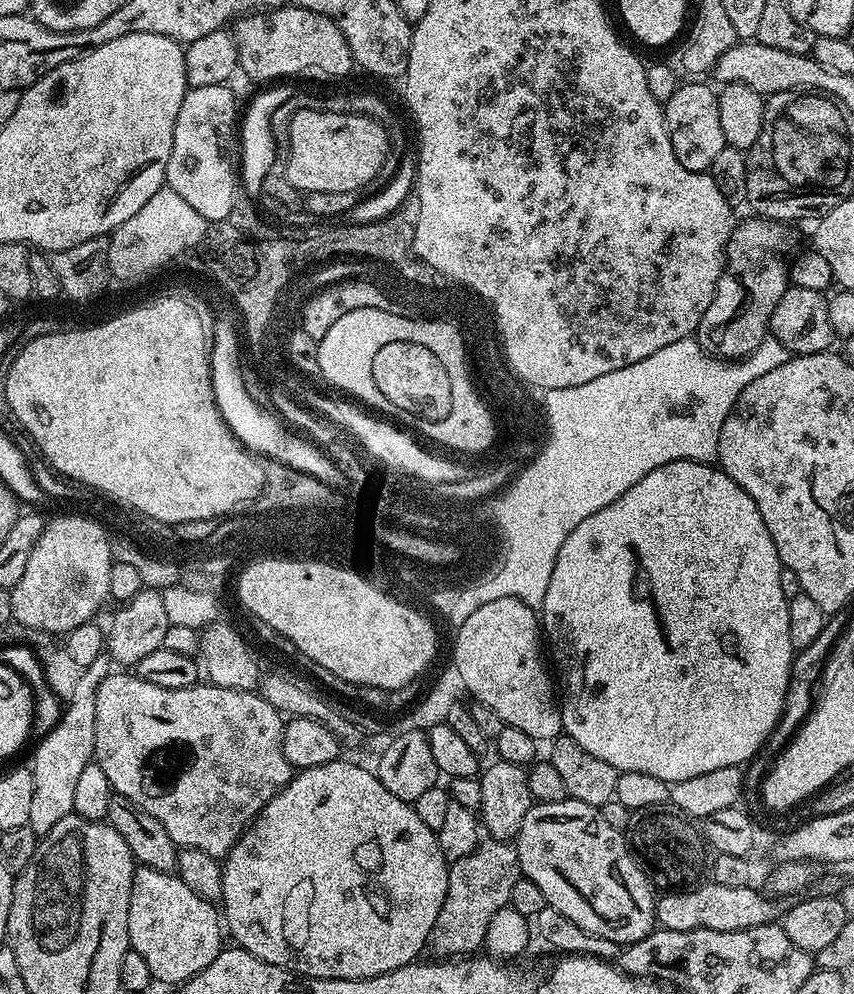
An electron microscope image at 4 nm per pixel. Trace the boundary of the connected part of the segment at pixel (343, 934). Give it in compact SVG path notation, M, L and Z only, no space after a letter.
M337 758L322 766L299 769L292 781L278 794L274 794L270 802L266 802L264 809L222 861L224 873L219 903L222 905L222 920L227 935L229 932L236 939L233 941L254 954L254 958L262 958L262 962L270 962L310 978L374 978L413 963L419 957L416 955L429 943L434 930L434 918L438 918L438 910L442 910L442 902L446 898L450 861L442 854L442 846L438 846L437 832L430 830L430 826L418 818L415 807L409 801L394 798L394 794L382 786L379 775L373 769L371 772L360 764L351 764L344 759Z

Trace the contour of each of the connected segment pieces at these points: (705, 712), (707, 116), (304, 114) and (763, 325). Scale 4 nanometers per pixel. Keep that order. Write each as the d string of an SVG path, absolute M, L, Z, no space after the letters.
M675 460L666 466L658 466L658 470L650 470L642 482L634 482L626 494L622 494L610 506L602 506L598 514L590 514L574 530L570 530L566 542L562 542L562 550L558 550L558 558L554 562L554 574L550 574L550 586L546 586L546 598L542 605L542 632L546 637L546 644L552 647L552 660L555 675L558 677L558 703L560 705L560 721L564 723L563 735L568 736L582 750L594 754L594 758L602 758L602 762L610 762L622 772L637 772L638 774L654 774L654 778L662 778L669 786L682 782L686 778L694 778L697 774L707 774L710 770L722 770L722 766L744 766L744 763L755 754L759 748L765 747L766 741L776 728L777 722L784 709L784 699L788 689L788 679L792 669L794 649L790 642L790 614L786 594L782 594L782 578L780 569L782 565L778 558L778 550L774 546L774 538L770 538L770 530L766 530L766 522L762 522L762 514L758 514L758 506L754 506L754 498L738 486L738 482L731 480L719 466L698 460Z
M684 82L676 89L674 98L664 106L664 121L670 134L670 146L678 154L678 162L691 172L708 172L714 158L725 148L722 122L718 119L718 95L711 92L704 82Z
M299 110L290 119L288 165L282 172L300 193L367 188L370 178L389 163L388 133L377 120L345 112Z
M751 219L741 224L739 221L733 227L726 249L726 271L720 275L714 302L710 302L706 314L702 314L702 322L698 322L694 333L694 339L700 343L702 350L717 356L719 360L743 360L758 350L763 340L769 339L771 316L790 287L790 268L786 260L784 264L784 255L792 248L792 232L788 229L791 227L779 220Z

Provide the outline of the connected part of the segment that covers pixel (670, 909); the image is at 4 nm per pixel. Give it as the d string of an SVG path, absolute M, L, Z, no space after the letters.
M711 882L687 890L672 890L669 896L661 895L657 899L656 923L670 930L750 930L754 926L771 924L781 915L782 908L776 905L779 903L775 899L764 897L760 891L759 887L733 890L730 886Z

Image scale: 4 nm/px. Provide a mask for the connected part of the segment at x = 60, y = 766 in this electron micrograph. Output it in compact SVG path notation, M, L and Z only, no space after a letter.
M106 652L100 653L77 678L76 687L66 700L68 709L60 721L44 736L44 741L32 752L30 767L34 778L34 799L30 805L28 826L37 837L45 836L62 818L73 815L74 793L78 778L96 754L96 694L103 678L112 671L114 661Z

